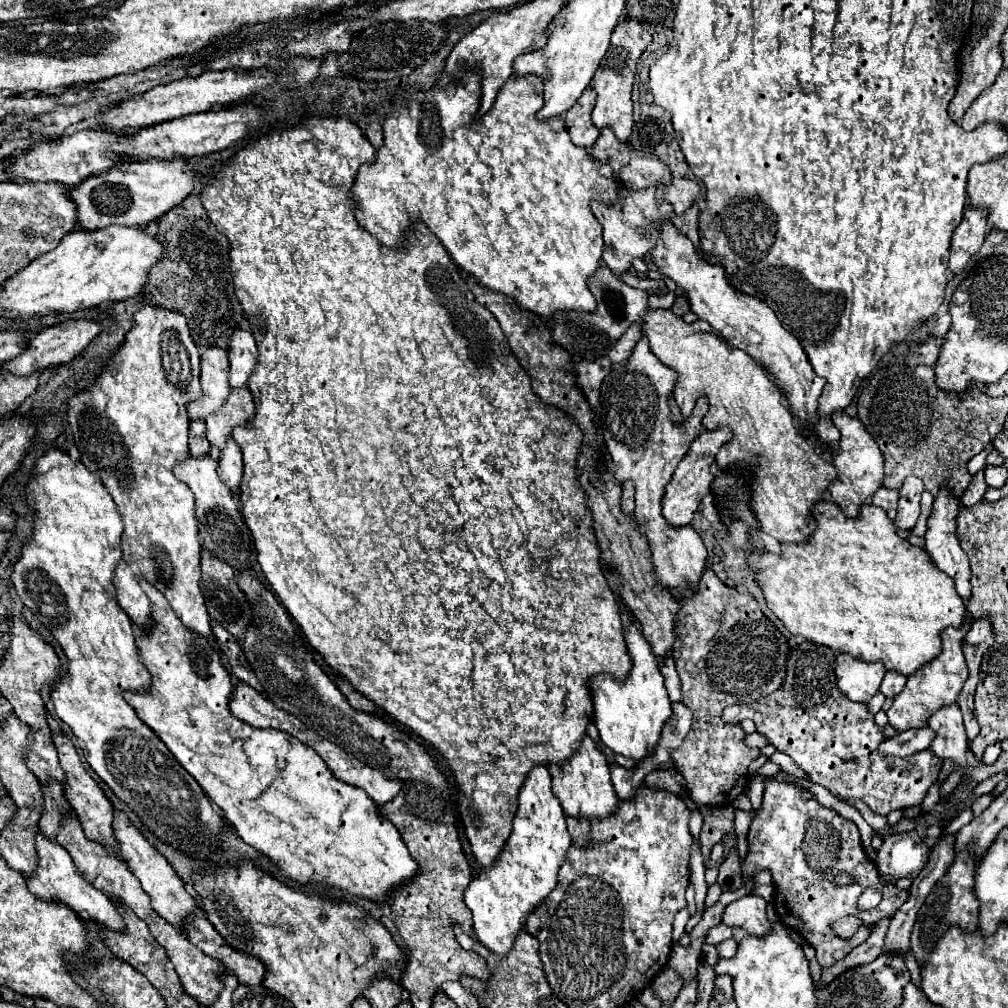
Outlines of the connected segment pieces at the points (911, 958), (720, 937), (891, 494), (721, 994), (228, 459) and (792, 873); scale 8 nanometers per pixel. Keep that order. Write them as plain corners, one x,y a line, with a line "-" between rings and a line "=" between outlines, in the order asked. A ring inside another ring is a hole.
909,949
907,952
909,953
904,953
904,960
905,964
907,966
907,969
911,975
911,982
915,984
917,987
920,987
921,984
921,967
917,963
915,956
912,951
=
719,924
719,926
711,928
711,930
705,934
705,942
707,942
707,944
719,944
719,942
731,938
731,936
733,936
731,928
725,926
725,924
=
879,488
879,490
873,494
871,504
873,504
873,506
879,506
879,508
883,508
883,510
891,510
891,508
895,508
897,498
899,498
899,494
897,494
895,490
=
717,974
715,976
715,988
713,988
713,998
717,1002
731,1000
733,998
733,988
731,988
731,978
727,974
=
227,438
225,448
221,450
219,462
217,462
217,474
219,478
233,490
239,490
241,476
243,476
243,460
241,460
241,448
233,438
=
781,774
765,778
763,804
751,822
747,842
749,854
743,862
743,876
771,870
779,920
799,932
815,948
821,968
843,960
853,948
863,944
871,934
871,926
883,918
891,918
909,896
909,890
899,890
893,884
881,884
875,864
863,850
855,822
843,818
831,808
821,806
809,790
787,782
-
841,872
853,874
859,882
847,888
835,886
833,878
-
865,888
881,890
883,900
877,908
861,912
857,908
857,898
-
843,916
855,916
861,920
857,932
847,940
841,940
829,928
833,920

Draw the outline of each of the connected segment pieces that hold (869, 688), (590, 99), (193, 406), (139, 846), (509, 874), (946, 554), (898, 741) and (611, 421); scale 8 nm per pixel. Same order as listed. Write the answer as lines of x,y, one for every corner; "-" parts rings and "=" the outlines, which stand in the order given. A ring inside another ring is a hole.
837,654
835,660
837,684
843,694
853,702
869,702
885,676
883,662
865,662
849,654
=
589,86
583,92
583,96
573,104
573,108
565,114
565,126
571,134
571,140
583,148
589,148
599,136
599,128
595,128
595,124
591,120
595,98
597,98
597,94
=
217,346
207,348
201,354
201,398
187,404
191,420
203,418
215,412
215,408
221,408
223,400
227,398
227,392
231,392
227,376
229,376
227,352
=
115,810
113,812
113,836
119,844
119,854
121,858
127,862
129,870
137,876
137,880
141,882
141,888
149,894
151,898
151,908
161,916
165,918
169,924
173,926
181,926
183,918
187,914
191,914
195,910
195,904
191,902
193,896
185,890
181,878
175,874
175,870
169,866
169,862
165,860
165,856
153,846
147,842
147,838
131,824
131,820
127,818
125,812
121,810
=
537,764
519,790
519,806
509,840
495,864
481,870
465,890
465,904
473,914
473,932
485,948
499,956
505,956
511,950
527,912
533,912
539,900
555,888
559,864
563,864
569,846
571,836
565,826
565,812
553,796
551,776
543,764
=
941,488
939,494
935,496
931,514
929,514
929,518
927,518
927,532
925,532
925,536
923,536
923,538
925,538
923,550
929,554
931,562
933,562
941,572
945,572
947,576
953,578
959,596
961,596
963,602
967,604
967,600
971,598
971,584
969,584
971,572
969,572
967,554
961,550
959,540
957,540
957,514
959,514
959,508
961,508
959,498
955,498
955,496
951,494
951,490
=
929,726
911,728
911,730
905,730
905,732
889,738
889,740
885,740
879,746
879,752
907,758
907,756
913,756
913,754
917,754
921,750
927,750
931,746
933,738
935,738
935,732
931,732
=
641,338
633,354
627,358
627,366
613,370
603,380
599,428
603,428
605,434
615,480
619,484
625,484
627,480
635,484
635,516
639,530
647,538
657,580
661,580
671,592
689,596
689,588
697,586
705,568
707,550
691,526
673,528
665,520
661,512
661,500
677,464
687,456
691,444
701,434
701,418
707,414
709,406
705,402
707,398
699,398
693,414
685,418
683,424
673,424
669,420
667,396
673,392
675,380
677,374
671,368
661,366
647,348
647,340

